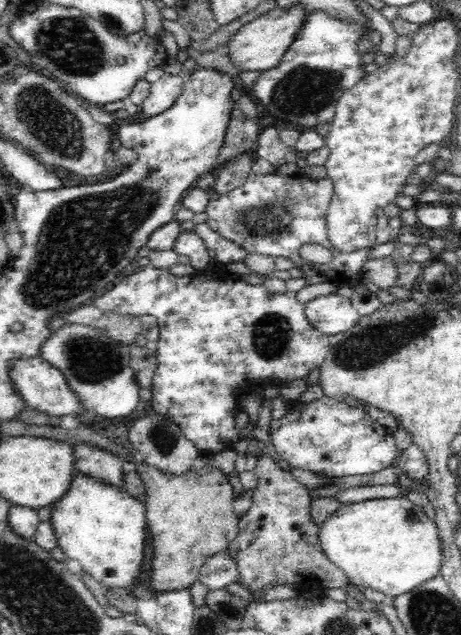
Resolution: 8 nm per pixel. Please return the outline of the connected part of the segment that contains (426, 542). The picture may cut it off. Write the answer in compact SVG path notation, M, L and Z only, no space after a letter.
M407 497L342 504L320 526L319 543L352 584L382 592L388 600L436 577L442 567L438 526Z

